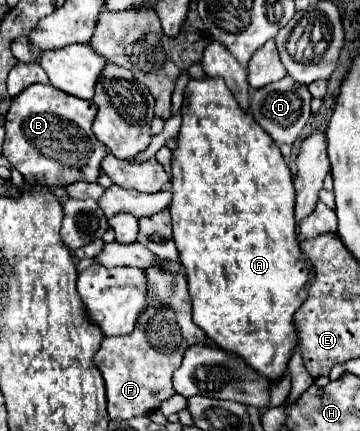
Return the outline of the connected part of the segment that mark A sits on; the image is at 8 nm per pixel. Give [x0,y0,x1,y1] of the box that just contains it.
[172,78,310,380]

